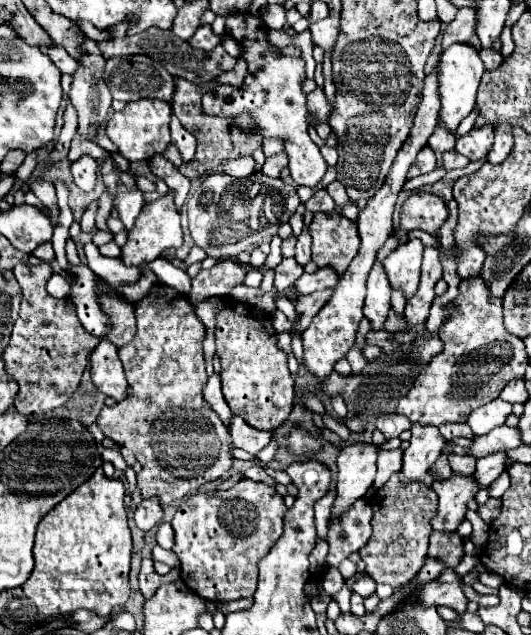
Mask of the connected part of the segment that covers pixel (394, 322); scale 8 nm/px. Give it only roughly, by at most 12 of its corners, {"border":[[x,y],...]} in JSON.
{"border":[[390,310],[384,330],[400,332],[406,328],[406,318]]}

